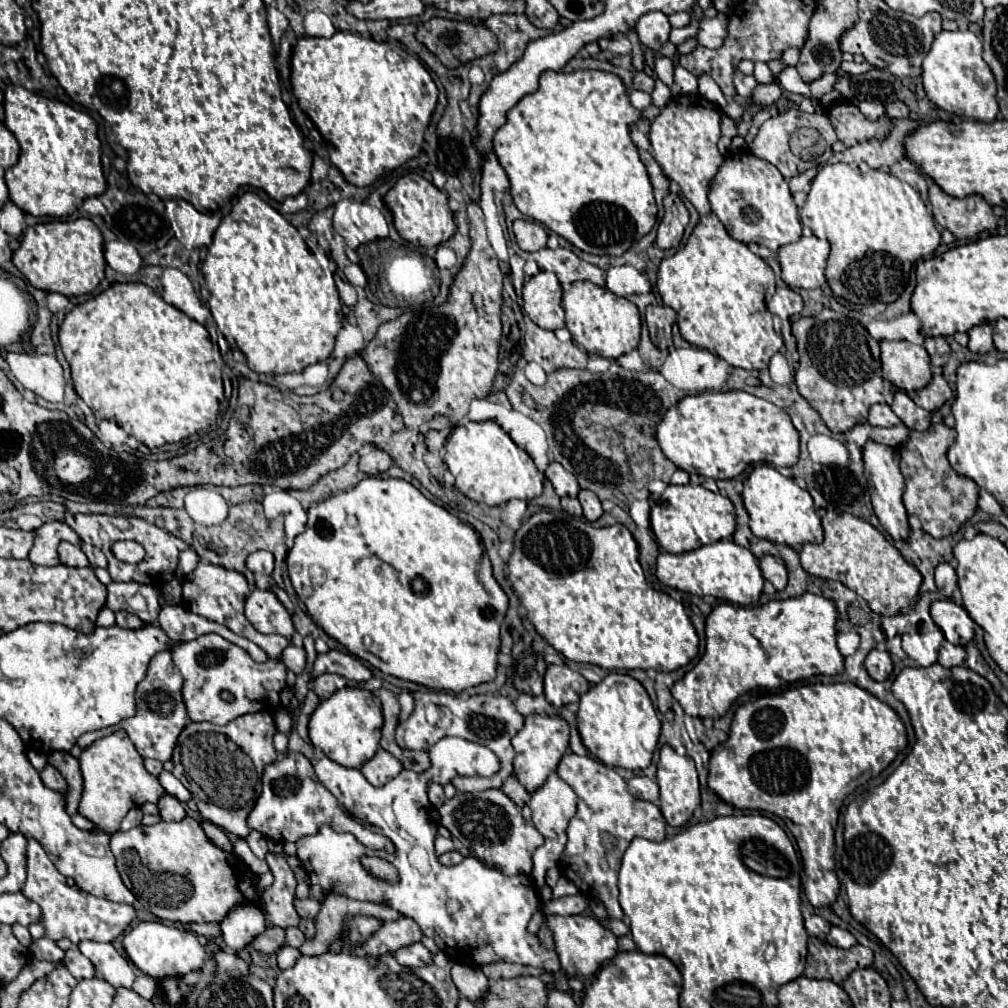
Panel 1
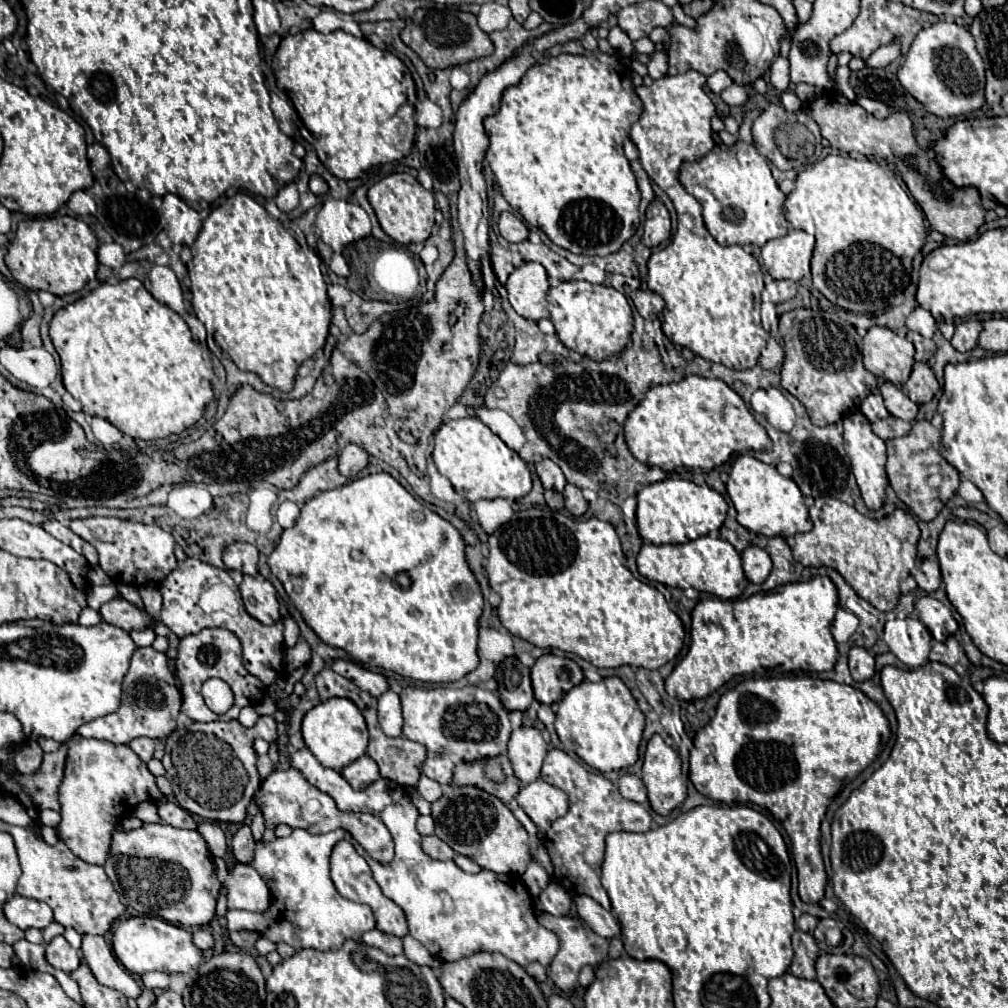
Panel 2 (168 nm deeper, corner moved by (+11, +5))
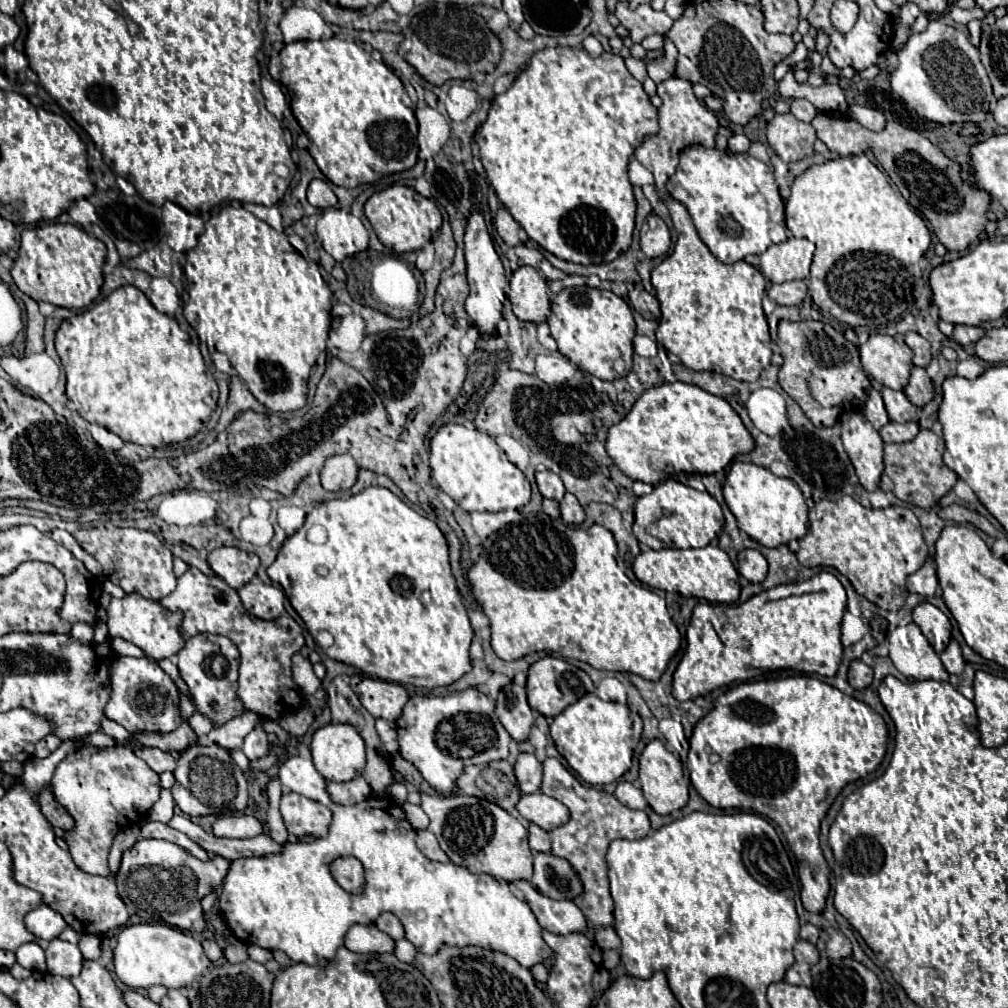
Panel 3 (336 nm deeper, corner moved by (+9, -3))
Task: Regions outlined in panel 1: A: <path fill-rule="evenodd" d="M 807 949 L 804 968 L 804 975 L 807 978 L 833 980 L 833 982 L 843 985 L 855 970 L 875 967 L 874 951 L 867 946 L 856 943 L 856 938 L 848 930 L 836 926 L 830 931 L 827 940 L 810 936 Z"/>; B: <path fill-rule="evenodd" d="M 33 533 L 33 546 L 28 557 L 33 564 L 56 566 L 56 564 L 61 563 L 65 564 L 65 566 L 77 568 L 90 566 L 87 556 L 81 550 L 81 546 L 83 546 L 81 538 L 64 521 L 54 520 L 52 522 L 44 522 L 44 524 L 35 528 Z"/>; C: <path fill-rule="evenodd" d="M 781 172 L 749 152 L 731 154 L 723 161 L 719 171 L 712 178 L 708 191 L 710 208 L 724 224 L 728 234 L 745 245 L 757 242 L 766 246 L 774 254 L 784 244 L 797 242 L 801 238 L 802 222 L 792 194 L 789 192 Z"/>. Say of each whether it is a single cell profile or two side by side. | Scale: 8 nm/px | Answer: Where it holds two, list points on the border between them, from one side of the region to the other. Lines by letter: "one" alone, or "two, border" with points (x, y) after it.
A: two, border (827, 939), (832, 945), (844, 948), (852, 946), (855, 942)
B: two, border (80, 546), (63, 540), (57, 547), (60, 562)
C: one

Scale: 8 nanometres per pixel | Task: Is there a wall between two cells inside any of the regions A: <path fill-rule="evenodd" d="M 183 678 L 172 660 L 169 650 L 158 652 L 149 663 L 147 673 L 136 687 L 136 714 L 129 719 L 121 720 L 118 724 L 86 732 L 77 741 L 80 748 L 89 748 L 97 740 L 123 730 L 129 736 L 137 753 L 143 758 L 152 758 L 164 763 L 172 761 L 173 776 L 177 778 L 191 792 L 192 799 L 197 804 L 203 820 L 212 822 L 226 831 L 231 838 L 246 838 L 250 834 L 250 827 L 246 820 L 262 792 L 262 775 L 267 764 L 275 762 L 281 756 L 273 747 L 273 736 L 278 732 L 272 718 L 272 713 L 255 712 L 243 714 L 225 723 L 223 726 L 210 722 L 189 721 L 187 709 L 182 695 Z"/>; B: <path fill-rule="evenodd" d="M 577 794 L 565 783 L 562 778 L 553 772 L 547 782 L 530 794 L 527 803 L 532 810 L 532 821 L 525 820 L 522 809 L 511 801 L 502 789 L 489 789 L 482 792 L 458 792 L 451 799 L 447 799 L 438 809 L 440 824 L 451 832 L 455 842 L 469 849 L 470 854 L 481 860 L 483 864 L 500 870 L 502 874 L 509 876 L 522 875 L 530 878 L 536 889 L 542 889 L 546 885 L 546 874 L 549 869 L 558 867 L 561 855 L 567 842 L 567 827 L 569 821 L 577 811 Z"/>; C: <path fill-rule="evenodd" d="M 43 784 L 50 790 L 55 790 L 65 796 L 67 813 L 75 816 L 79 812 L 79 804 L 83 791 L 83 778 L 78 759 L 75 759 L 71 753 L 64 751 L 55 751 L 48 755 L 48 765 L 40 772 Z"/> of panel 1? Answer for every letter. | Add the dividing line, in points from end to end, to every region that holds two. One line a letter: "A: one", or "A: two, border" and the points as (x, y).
A: two, border (189, 721), (177, 736), (171, 752), (171, 760)
B: two, border (532, 821), (532, 825), (542, 836), (543, 842), (531, 855), (532, 867), (529, 876)
C: two, border (48, 765), (52, 765), (68, 784), (68, 792), (63, 794)

